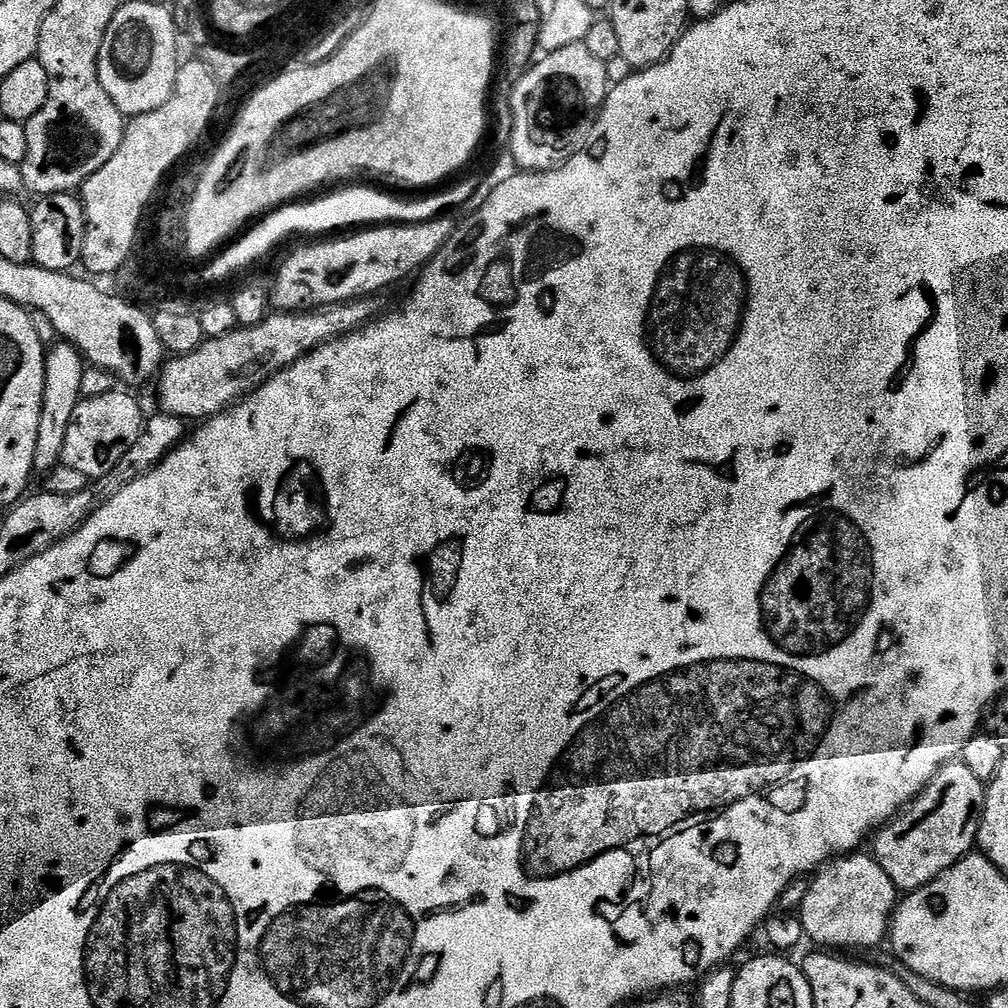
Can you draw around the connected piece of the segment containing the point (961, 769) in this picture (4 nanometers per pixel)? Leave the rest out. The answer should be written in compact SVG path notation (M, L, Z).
M962 762L945 764L939 776L928 785L926 791L909 807L901 811L896 819L885 824L875 833L876 852L874 859L894 882L901 893L918 892L930 882L947 874L958 861L964 859L977 847L980 839L980 823L984 820L985 781L979 780Z

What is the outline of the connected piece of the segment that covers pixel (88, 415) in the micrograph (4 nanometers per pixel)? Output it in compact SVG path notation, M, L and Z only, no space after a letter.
M106 390L97 396L81 399L66 430L66 446L62 446L61 461L70 466L70 470L78 470L78 474L88 477L89 481L102 478L110 474L110 470L126 458L126 450L138 442L145 419L146 412L128 392Z

